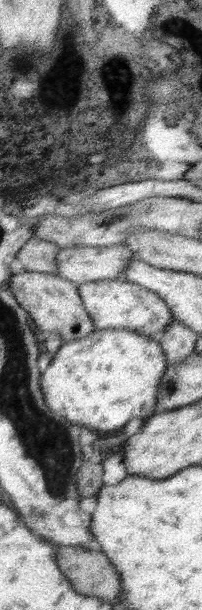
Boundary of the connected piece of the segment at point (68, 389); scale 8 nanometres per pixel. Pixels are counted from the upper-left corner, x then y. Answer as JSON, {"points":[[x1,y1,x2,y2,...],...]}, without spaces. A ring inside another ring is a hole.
{"points":[[96,329,85,338,62,342,49,368,40,374,45,404,75,425,111,432,133,418,149,419,155,410,159,380,168,362,157,338,135,330]]}

